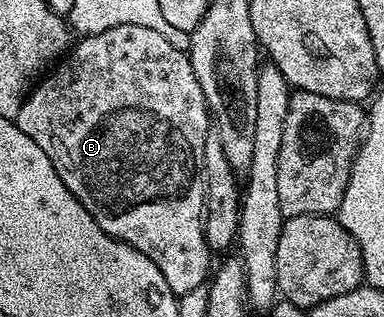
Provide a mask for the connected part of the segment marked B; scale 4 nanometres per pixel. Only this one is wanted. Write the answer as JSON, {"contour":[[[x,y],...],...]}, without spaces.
{"contour":[[[125,24],[112,26],[112,30],[104,30],[100,34],[83,36],[65,53],[61,63],[49,74],[43,75],[31,88],[29,96],[20,106],[16,123],[20,130],[24,130],[24,134],[28,134],[28,138],[32,138],[32,142],[36,142],[36,146],[40,146],[40,150],[44,150],[44,154],[48,154],[56,174],[60,174],[60,182],[64,182],[64,186],[72,190],[80,206],[84,206],[84,210],[88,210],[88,214],[96,218],[100,230],[140,250],[140,254],[152,258],[152,262],[156,262],[160,269],[160,274],[164,274],[164,282],[168,282],[175,296],[188,294],[188,290],[196,290],[207,283],[212,272],[212,253],[206,241],[202,221],[206,210],[206,142],[212,132],[212,117],[206,106],[204,90],[200,90],[200,82],[192,70],[192,62],[187,53],[176,50],[176,46],[172,46],[172,42],[164,38],[164,34],[148,30],[148,26]]]}

